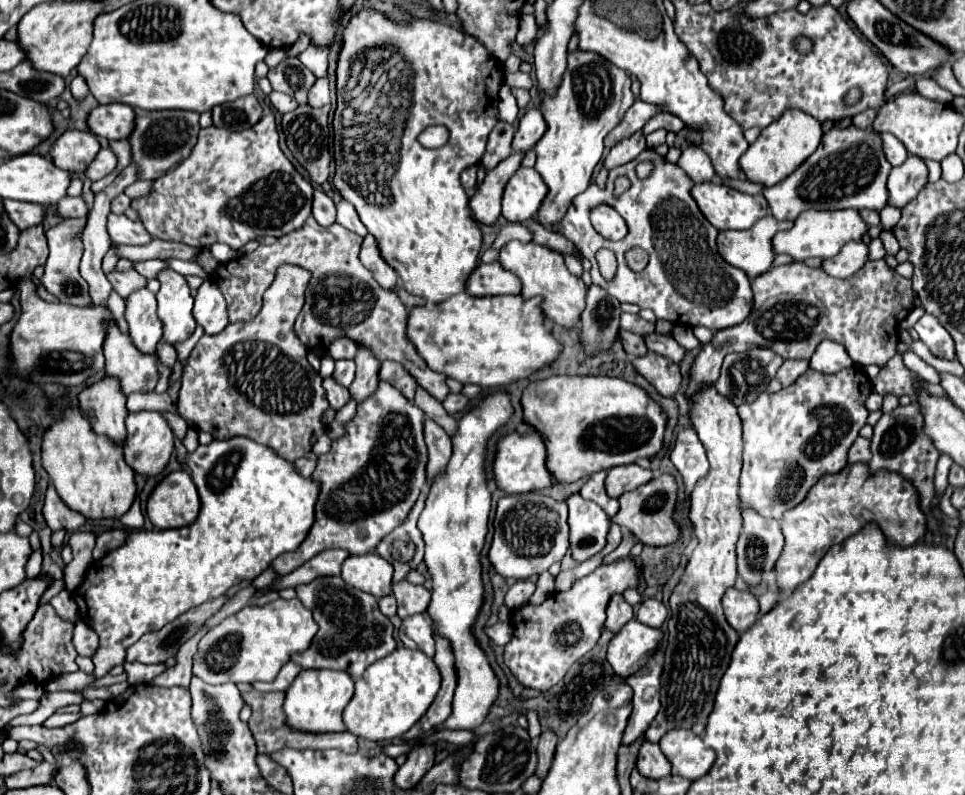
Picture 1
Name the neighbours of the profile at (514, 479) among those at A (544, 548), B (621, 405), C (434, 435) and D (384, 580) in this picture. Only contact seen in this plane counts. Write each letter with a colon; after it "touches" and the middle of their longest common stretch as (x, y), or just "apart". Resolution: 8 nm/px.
A: touches (526, 492)
B: touches (546, 451)
C: apart
D: apart

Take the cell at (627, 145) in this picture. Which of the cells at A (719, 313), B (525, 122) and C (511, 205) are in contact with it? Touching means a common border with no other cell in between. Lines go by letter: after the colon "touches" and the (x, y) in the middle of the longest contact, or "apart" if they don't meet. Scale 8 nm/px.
A: touches (629, 161)
B: apart
C: apart

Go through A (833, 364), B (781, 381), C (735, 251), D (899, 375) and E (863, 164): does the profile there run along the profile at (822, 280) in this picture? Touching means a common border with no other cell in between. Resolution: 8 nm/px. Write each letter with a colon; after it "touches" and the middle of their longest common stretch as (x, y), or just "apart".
A: touches (839, 344)
B: touches (795, 359)
C: touches (761, 273)
D: touches (888, 360)
E: apart

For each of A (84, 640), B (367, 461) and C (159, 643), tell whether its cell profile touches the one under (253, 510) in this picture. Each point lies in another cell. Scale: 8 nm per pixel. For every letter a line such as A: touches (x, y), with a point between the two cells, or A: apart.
A: touches (94, 631)
B: touches (309, 527)
C: touches (168, 622)

